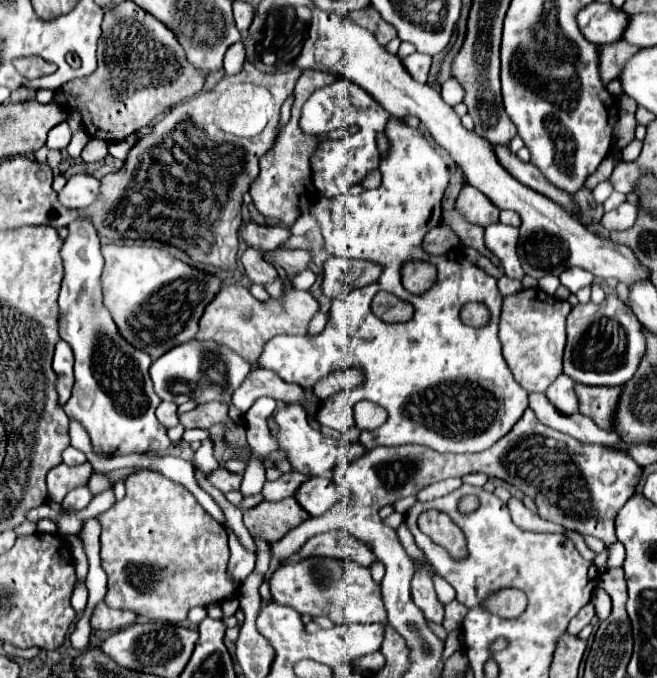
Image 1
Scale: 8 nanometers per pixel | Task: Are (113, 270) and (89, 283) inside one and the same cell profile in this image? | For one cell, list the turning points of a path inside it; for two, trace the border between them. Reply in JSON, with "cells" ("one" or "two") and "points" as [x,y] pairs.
{"cells":"two","points":[[101,248],[102,255],[104,256],[104,268],[101,276],[103,302],[110,310],[112,319],[119,330]]}

